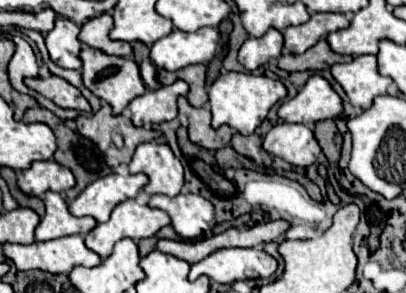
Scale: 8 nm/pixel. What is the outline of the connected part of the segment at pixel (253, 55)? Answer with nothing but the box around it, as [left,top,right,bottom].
[238,29,284,71]

